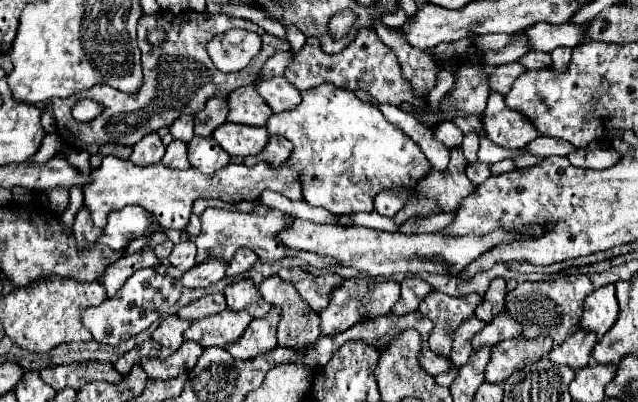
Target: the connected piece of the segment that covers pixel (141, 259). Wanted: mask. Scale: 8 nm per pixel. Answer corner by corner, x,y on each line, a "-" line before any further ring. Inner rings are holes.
141,249
137,253
129,253
125,257
121,257
117,263
113,263
113,267
109,267
109,271
105,271
105,279
99,279
99,281
105,285
107,295
113,297
135,271
139,271
143,267
159,265
159,263
161,261
155,257
153,249

